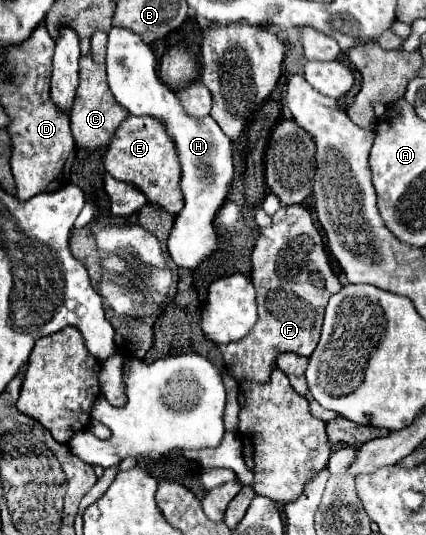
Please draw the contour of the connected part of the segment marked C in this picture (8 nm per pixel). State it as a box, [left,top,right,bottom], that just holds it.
[70,56,128,152]

